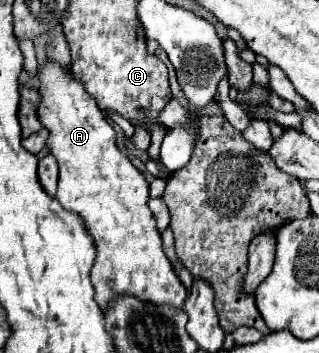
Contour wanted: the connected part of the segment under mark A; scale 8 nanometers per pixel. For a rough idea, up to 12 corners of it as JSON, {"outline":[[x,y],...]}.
{"outline":[[38,72],[56,198],[94,238],[100,310],[180,310],[146,178],[70,72]]}

